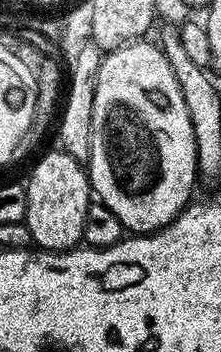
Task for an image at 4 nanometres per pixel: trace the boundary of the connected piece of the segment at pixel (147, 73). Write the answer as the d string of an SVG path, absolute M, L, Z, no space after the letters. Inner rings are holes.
M149 39L130 41L127 45L108 50L102 56L101 66L97 72L97 82L95 83L95 104L91 106L91 151L87 162L89 183L96 200L102 201L107 207L111 207L111 211L115 211L115 215L119 215L122 230L133 235L154 233L170 225L185 210L185 206L190 204L191 198L194 196L194 194L192 195L193 184L199 181L195 130L192 127L191 115L187 111L187 102L183 97L183 91L180 90L180 81L175 77L175 71L172 70L171 64L165 58L160 44L153 41L152 43L149 42Z

